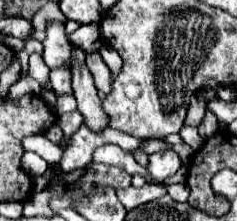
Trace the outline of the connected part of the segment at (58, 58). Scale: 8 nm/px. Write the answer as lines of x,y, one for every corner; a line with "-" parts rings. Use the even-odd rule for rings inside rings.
49,24
47,38
43,40
45,46
45,62
49,68
71,68
71,42
67,40
63,24

